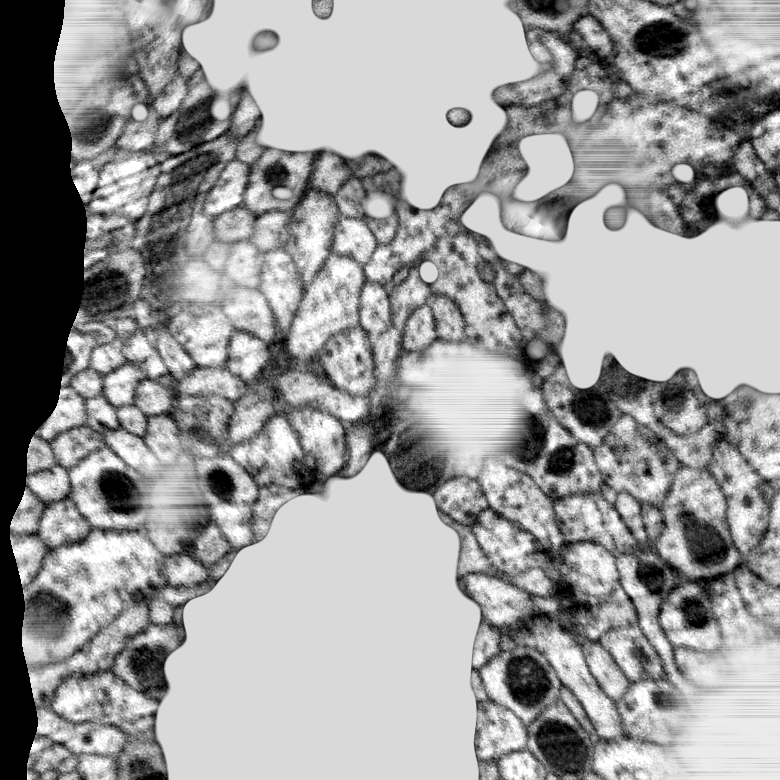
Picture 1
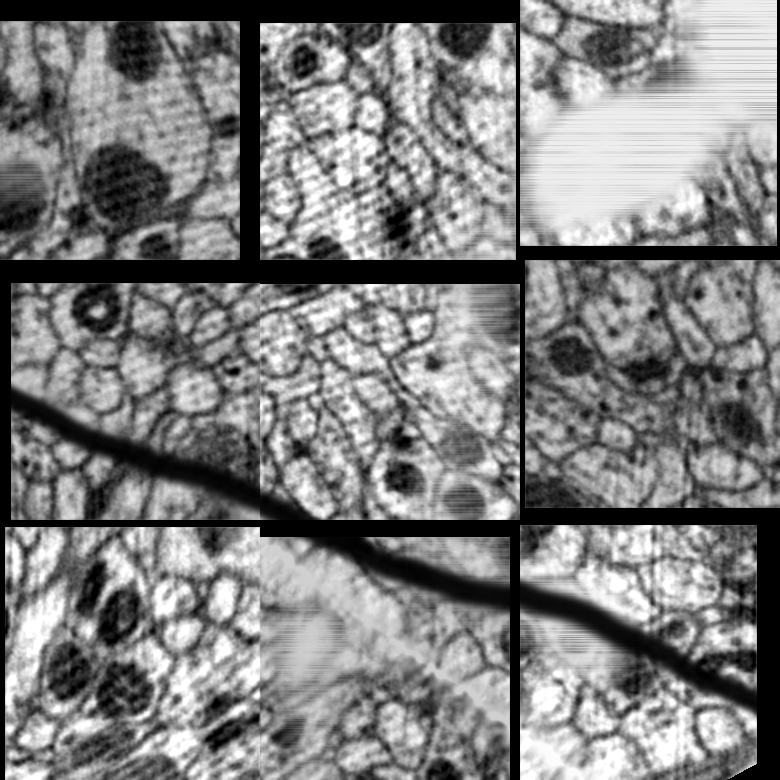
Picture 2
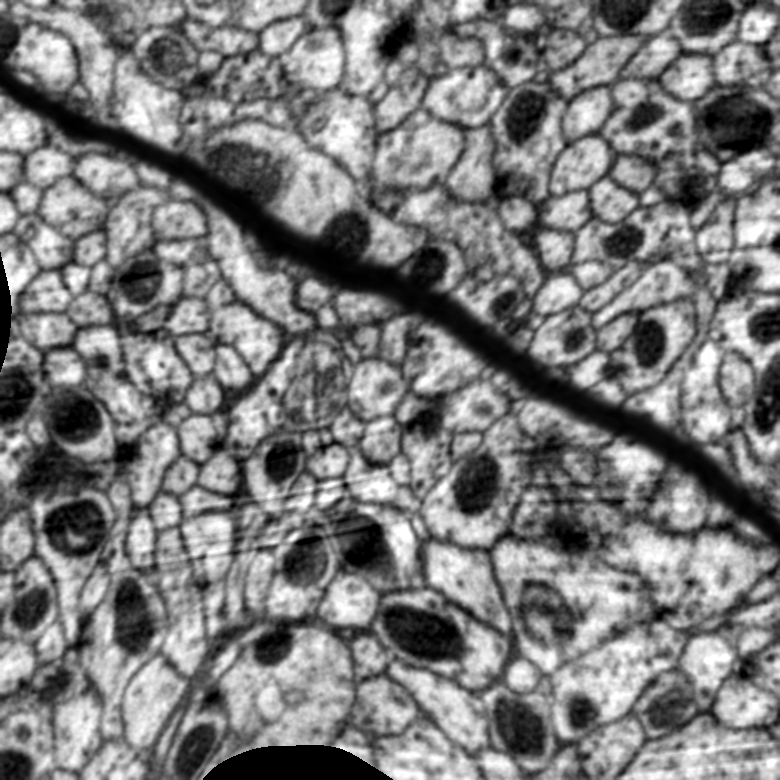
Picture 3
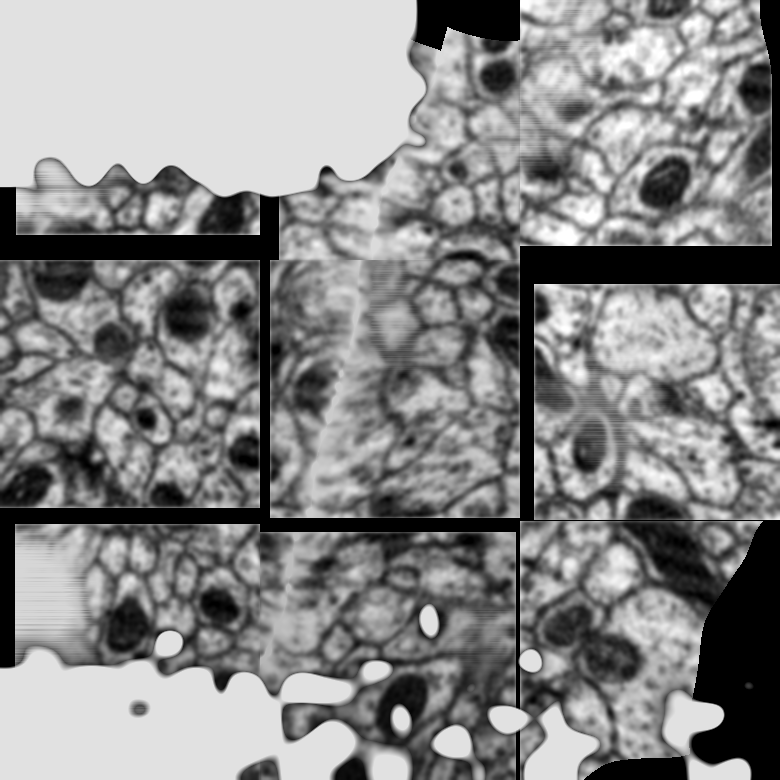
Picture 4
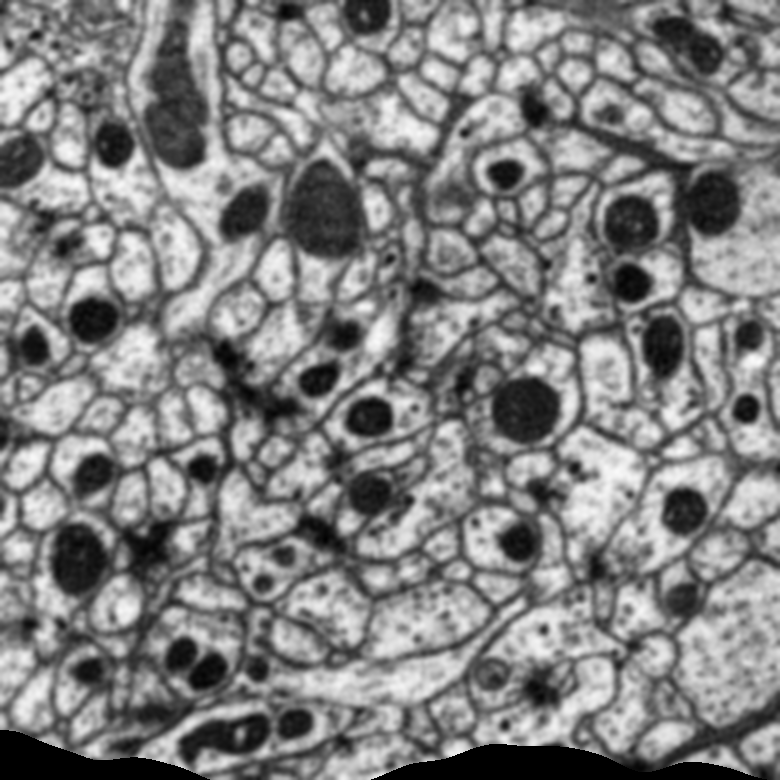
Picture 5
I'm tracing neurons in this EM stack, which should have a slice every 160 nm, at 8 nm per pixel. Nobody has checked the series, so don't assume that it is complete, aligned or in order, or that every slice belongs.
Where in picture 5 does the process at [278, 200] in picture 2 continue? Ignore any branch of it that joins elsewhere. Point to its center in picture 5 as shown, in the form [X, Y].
[708, 345]

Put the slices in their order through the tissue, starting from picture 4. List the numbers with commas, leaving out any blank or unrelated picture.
4, 3, 5, 1, 2

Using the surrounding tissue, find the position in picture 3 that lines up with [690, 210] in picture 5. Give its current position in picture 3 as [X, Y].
[275, 626]

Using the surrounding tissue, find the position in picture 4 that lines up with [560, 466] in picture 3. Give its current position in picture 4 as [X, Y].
[402, 553]

